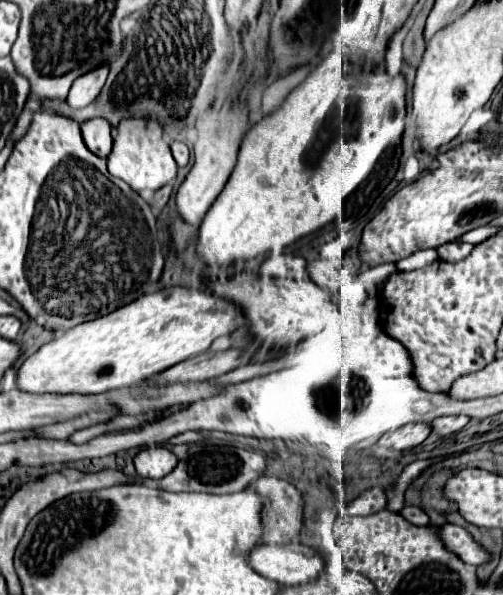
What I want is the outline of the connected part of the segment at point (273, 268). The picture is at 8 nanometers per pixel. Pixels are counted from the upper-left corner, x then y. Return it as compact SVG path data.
M271 255L261 263L261 271L263 277L289 277L289 267L285 263L283 257Z

